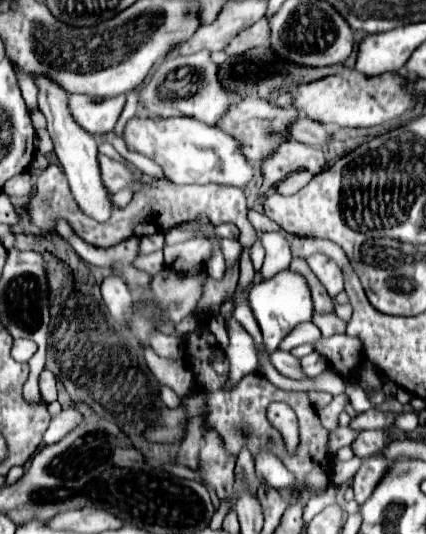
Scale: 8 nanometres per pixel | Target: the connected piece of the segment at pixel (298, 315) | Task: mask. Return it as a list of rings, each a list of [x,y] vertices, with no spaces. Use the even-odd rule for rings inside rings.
[[[289,268],[281,270],[277,276],[273,276],[271,280],[267,282],[259,282],[259,284],[253,284],[249,288],[249,304],[251,304],[251,310],[261,326],[261,332],[263,332],[263,352],[259,354],[259,366],[263,368],[263,374],[267,376],[267,380],[283,390],[307,390],[307,380],[303,382],[291,382],[291,378],[283,378],[269,362],[269,352],[273,352],[279,342],[301,322],[309,322],[311,316],[313,316],[313,300],[311,300],[311,292],[309,292],[309,284],[307,280],[299,274],[299,272],[293,272]]]

